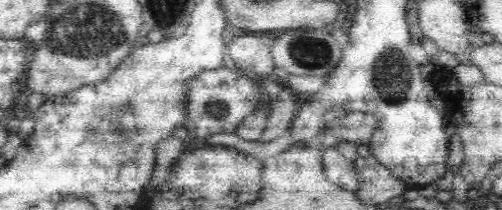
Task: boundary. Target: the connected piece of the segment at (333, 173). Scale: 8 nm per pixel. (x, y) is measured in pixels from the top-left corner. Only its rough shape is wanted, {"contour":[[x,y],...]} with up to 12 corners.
{"contour":[[336,148],[324,151],[328,181],[352,194],[358,191],[355,162]]}

